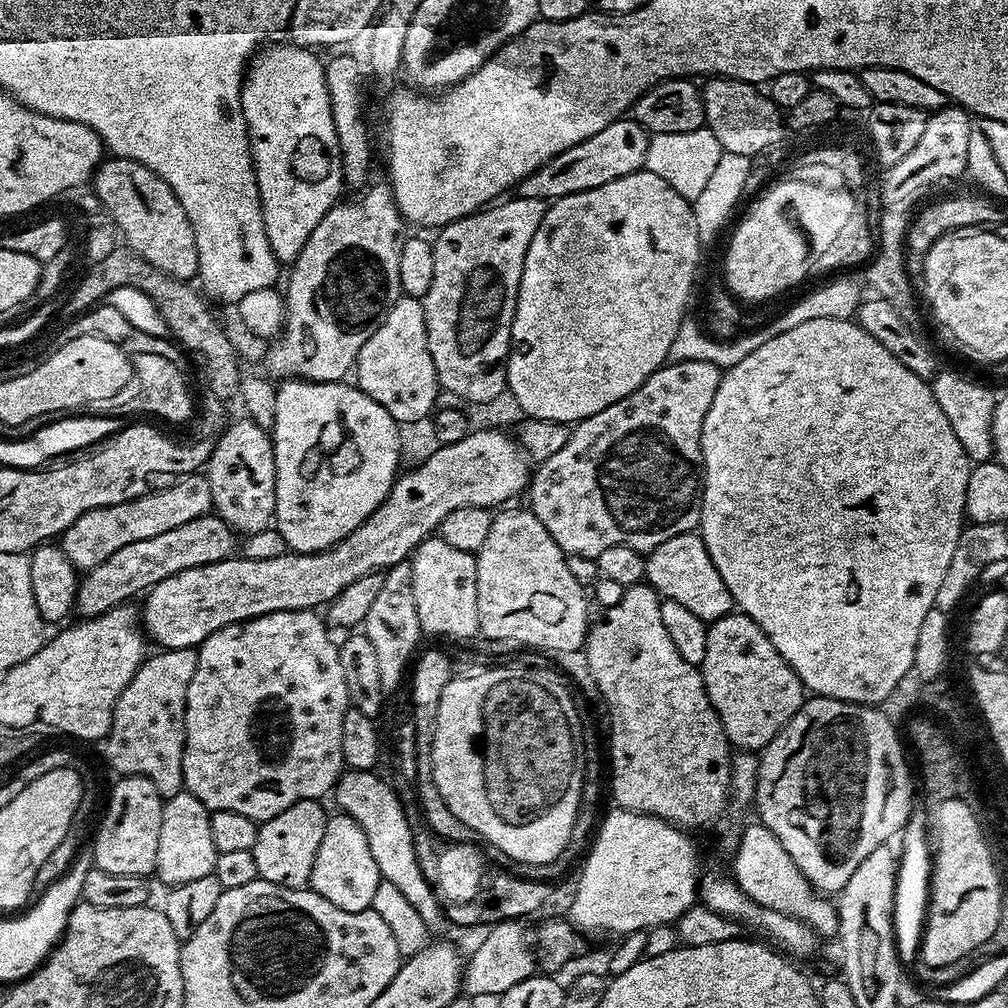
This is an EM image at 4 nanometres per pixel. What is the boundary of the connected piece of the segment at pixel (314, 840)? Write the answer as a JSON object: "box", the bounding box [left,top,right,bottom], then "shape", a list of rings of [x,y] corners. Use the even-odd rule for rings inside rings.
{"box":[251,800,329,888],"shape":[[[299,800],[294,802],[294,806],[282,810],[282,814],[259,825],[251,850],[259,879],[283,888],[303,888],[311,881],[314,858],[318,858],[318,846],[322,834],[326,834],[329,817],[322,805],[320,800]]]}

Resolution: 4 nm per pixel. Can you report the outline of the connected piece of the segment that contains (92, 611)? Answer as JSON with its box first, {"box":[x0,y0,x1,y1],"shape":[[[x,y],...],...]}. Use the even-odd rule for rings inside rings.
{"box":[75,516,237,617],"shape":[[[199,516],[194,518],[194,522],[185,522],[174,530],[166,530],[166,534],[130,542],[130,546],[114,550],[114,554],[110,554],[106,562],[87,569],[76,586],[75,607],[81,612],[81,617],[100,616],[112,608],[135,601],[136,595],[139,597],[147,593],[149,588],[162,582],[162,578],[176,576],[182,570],[222,562],[229,559],[237,548],[237,533],[232,531],[232,527],[221,516]]]}

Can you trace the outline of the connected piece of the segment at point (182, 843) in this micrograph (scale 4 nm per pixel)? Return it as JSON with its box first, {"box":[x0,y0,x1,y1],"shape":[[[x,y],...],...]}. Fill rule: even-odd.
{"box":[155,790,218,886],"shape":[[[182,790],[164,800],[162,826],[158,833],[155,879],[160,879],[164,886],[175,886],[182,882],[194,882],[194,878],[213,875],[218,853],[210,834],[211,821],[208,807],[198,802],[192,792]]]}

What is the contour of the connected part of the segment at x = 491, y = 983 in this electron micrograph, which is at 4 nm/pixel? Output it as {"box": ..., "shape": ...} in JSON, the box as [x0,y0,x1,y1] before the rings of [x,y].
{"box":[461,920,538,998],"shape":[[[506,920],[493,925],[484,940],[477,946],[472,959],[467,959],[461,971],[461,993],[473,998],[480,996],[499,997],[500,994],[516,986],[518,982],[535,975],[538,961],[530,932],[521,921]]]}

